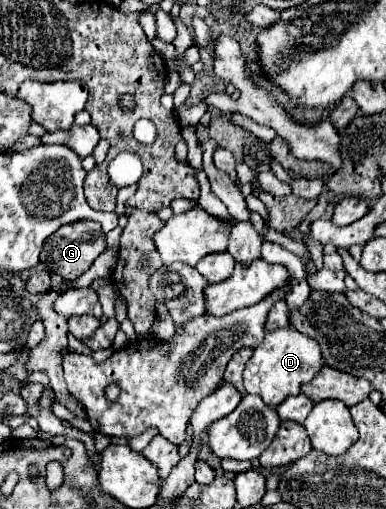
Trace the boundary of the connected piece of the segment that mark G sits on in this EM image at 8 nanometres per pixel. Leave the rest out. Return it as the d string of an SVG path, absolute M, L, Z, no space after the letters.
M76 221L76 223L62 225L50 239L46 239L46 247L42 249L40 261L46 263L50 271L54 271L54 273L62 275L64 279L72 281L72 279L80 277L104 249L106 249L106 237L104 237L102 229L98 227L98 223Z

